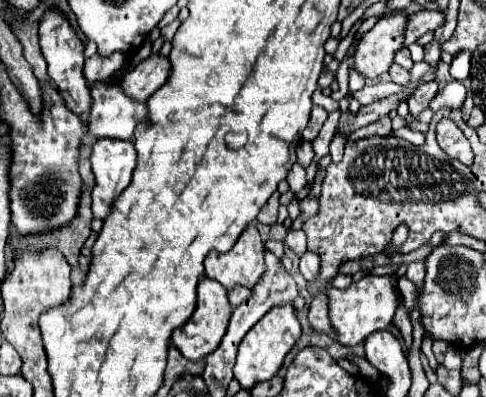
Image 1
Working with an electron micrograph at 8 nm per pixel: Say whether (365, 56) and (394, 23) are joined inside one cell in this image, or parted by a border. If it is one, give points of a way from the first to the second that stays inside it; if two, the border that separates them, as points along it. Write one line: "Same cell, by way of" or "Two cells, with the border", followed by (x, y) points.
Same cell, by way of (375, 36)

